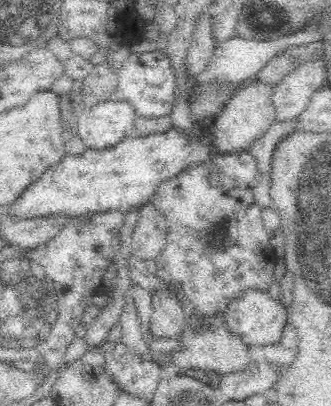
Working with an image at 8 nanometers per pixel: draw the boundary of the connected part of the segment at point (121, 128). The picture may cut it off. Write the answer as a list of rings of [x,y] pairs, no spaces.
[[[101,102],[79,118],[79,136],[87,148],[109,148],[133,132],[136,117],[129,102]]]

